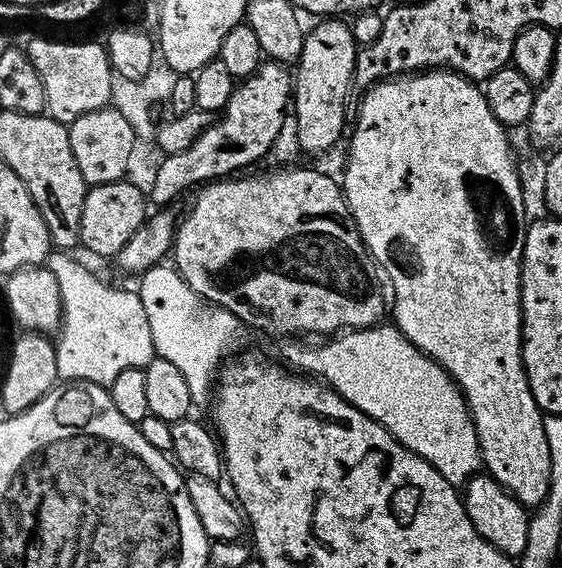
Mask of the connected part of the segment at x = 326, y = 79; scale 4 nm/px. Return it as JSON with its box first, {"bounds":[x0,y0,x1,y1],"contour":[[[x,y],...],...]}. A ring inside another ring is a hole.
{"bounds":[292,17,360,151],"contour":[[[326,17],[305,32],[302,52],[292,75],[292,123],[298,126],[298,143],[306,151],[326,151],[342,135],[346,123],[346,94],[354,82],[354,62],[360,47],[354,42],[350,23]]]}

